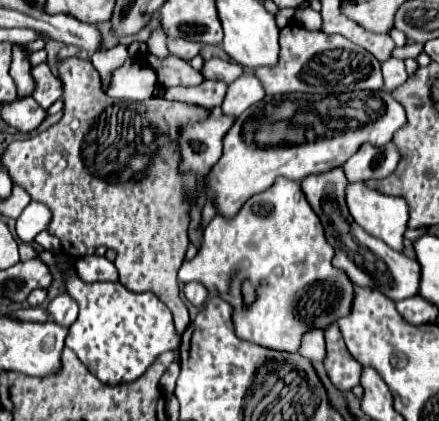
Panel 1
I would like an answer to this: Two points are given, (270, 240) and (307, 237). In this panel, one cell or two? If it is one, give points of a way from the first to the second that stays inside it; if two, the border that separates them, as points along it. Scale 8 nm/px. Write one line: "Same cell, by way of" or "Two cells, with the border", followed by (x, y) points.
Same cell, by way of (301, 244)

